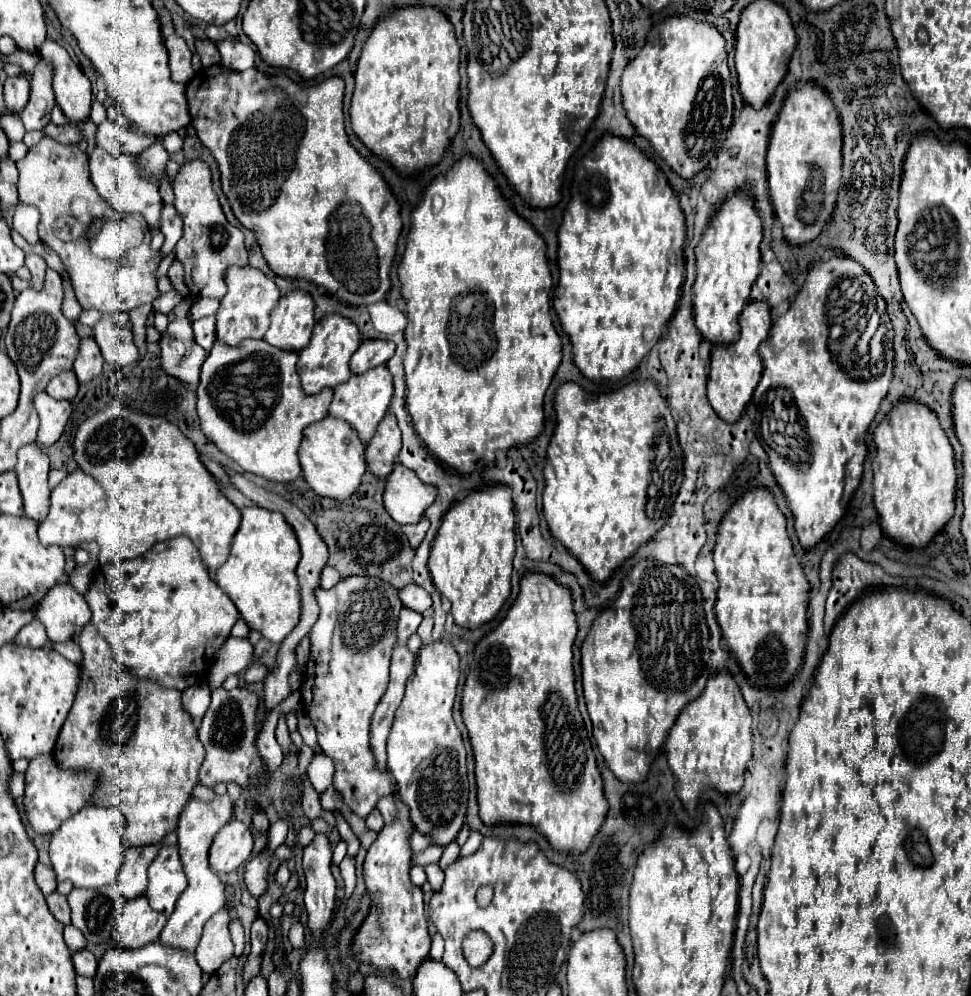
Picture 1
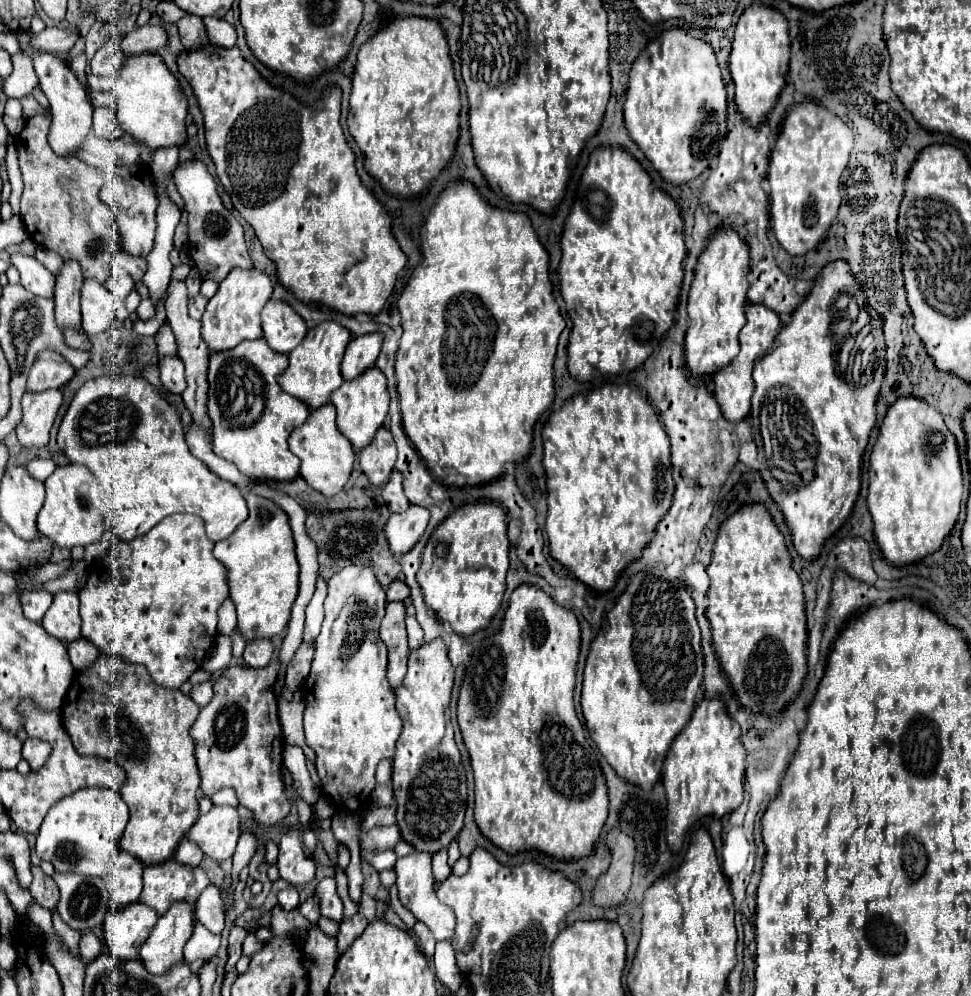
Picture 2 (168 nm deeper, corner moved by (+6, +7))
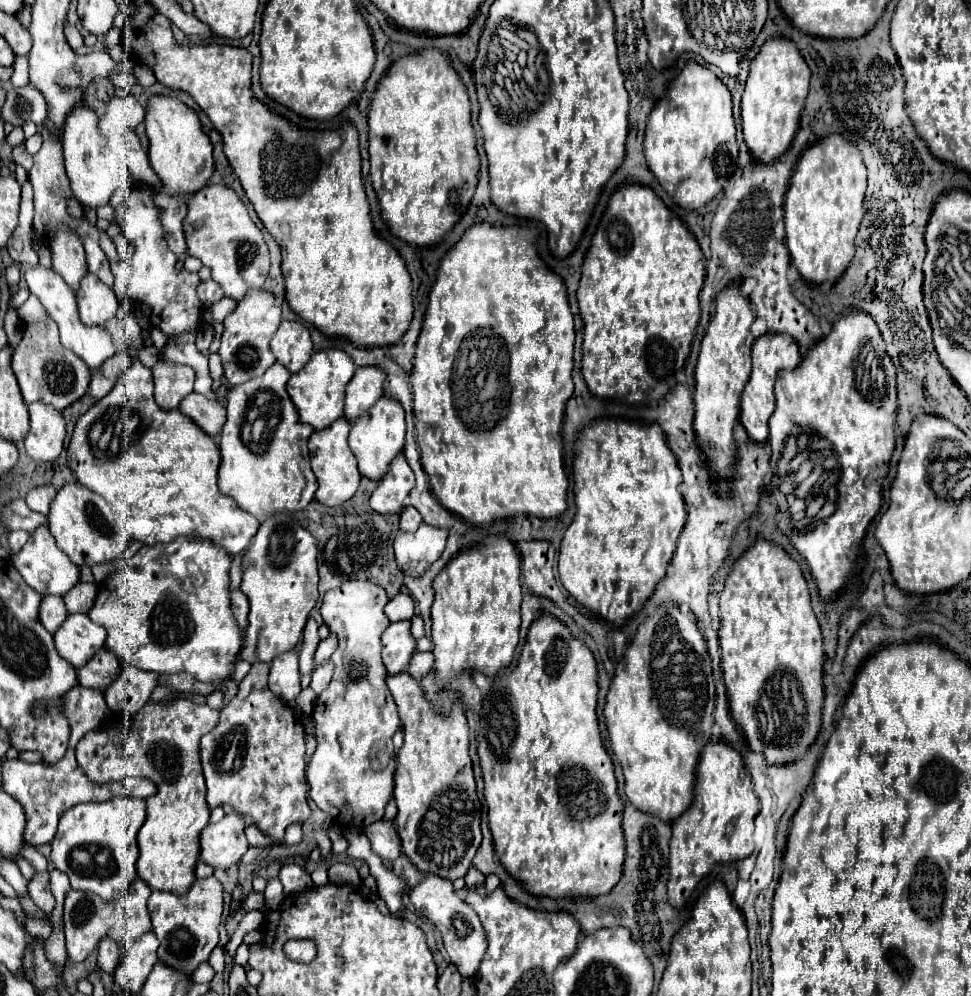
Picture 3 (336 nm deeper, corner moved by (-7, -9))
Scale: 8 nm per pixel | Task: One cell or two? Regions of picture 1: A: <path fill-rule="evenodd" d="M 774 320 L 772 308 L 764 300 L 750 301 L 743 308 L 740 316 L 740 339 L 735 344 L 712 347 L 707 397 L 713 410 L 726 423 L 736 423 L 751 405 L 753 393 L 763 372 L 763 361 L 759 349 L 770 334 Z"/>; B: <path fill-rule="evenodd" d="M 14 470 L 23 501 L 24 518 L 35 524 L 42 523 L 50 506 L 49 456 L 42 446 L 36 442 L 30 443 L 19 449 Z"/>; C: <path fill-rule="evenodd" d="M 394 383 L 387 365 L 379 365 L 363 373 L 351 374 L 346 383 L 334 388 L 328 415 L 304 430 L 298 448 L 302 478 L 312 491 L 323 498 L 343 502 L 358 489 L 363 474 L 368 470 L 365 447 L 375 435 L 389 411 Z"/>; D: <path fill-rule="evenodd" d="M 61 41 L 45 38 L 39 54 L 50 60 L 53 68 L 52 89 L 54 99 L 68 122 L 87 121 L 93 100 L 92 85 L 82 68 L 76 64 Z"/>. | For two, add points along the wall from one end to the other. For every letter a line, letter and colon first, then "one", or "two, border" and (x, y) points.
A: one
B: one
C: two, border (328, 415), (331, 414), (342, 418), (365, 444)
D: one

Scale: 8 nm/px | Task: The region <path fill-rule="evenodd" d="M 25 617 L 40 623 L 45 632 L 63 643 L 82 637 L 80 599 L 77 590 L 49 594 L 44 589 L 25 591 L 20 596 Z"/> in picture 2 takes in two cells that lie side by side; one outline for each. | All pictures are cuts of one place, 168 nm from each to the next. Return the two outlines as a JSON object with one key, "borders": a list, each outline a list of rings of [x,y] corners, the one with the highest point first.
{"borders":[[[[44,589],[25,591],[20,596],[21,609],[25,617],[32,622],[40,623],[49,610],[53,596]]],[[[67,590],[52,594],[53,601],[47,610],[41,627],[53,638],[63,643],[78,640],[82,637],[82,619],[80,613],[80,599],[77,590]]]]}

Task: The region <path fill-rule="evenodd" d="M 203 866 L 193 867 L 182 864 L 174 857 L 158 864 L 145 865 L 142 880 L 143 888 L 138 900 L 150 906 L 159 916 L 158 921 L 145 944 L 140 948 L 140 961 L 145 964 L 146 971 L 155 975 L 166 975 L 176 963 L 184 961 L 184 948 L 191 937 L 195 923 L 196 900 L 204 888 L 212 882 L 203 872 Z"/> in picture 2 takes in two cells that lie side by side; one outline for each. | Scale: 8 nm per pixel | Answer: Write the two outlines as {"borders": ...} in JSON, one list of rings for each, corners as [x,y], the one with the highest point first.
{"borders":[[[[174,857],[158,864],[145,865],[142,873],[144,885],[138,900],[146,906],[150,906],[159,917],[165,915],[173,903],[188,902],[194,905],[204,888],[212,882],[212,878],[207,878],[203,869],[203,866],[193,867],[182,864]]],[[[176,902],[158,918],[145,944],[140,948],[140,961],[146,971],[166,975],[176,963],[184,961],[184,948],[195,923],[195,906]]]]}

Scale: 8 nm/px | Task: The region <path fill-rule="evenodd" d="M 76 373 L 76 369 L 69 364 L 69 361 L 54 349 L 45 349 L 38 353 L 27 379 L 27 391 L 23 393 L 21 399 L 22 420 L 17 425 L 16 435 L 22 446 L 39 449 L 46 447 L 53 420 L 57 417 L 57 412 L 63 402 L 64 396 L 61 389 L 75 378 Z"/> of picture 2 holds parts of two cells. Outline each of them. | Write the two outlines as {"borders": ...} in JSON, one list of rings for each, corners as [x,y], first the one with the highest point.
{"borders":[[[[54,349],[38,353],[27,379],[27,391],[45,392],[63,387],[75,378],[76,369]]],[[[60,389],[23,393],[22,420],[16,429],[17,438],[22,446],[39,449],[46,447],[53,420],[57,417],[63,397]]]]}

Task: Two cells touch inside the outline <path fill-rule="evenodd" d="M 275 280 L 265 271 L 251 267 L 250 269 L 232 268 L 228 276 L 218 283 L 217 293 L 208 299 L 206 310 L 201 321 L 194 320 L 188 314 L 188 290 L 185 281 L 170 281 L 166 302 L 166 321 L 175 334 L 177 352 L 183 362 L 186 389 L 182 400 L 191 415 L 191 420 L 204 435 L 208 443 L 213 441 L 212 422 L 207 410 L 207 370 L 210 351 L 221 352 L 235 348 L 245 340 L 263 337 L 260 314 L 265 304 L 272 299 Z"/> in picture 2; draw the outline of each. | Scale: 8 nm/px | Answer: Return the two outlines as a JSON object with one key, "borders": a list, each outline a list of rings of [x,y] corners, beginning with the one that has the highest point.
{"borders":[[[[257,267],[232,268],[232,272],[218,283],[217,293],[208,299],[203,319],[200,321],[202,336],[210,351],[229,350],[245,340],[263,337],[260,314],[265,304],[272,299],[274,285],[275,280]]],[[[183,279],[170,281],[166,302],[166,321],[169,322],[173,329],[177,344],[177,352],[179,353],[178,356],[185,367],[184,377],[186,381],[186,389],[182,393],[183,403],[187,406],[192,423],[196,425],[200,431],[204,431],[208,443],[211,444],[213,441],[212,422],[211,419],[209,419],[206,404],[208,394],[206,374],[208,370],[210,350],[202,336],[201,322],[194,320],[193,317],[190,317],[188,314],[187,293],[188,290]]]]}

